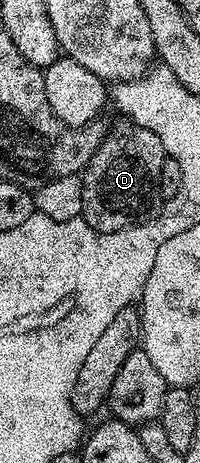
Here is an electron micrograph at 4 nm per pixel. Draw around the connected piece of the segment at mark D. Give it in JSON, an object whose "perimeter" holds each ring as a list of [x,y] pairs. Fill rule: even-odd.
{"perimeter":[[[120,119],[115,129],[108,131],[103,137],[101,146],[87,163],[81,173],[83,182],[83,214],[82,219],[93,231],[116,232],[134,224],[146,223],[156,215],[161,199],[157,194],[159,181],[164,179],[161,166],[165,153],[161,146],[161,138],[153,134],[153,130],[145,130],[145,126],[137,126],[131,119]]]}

